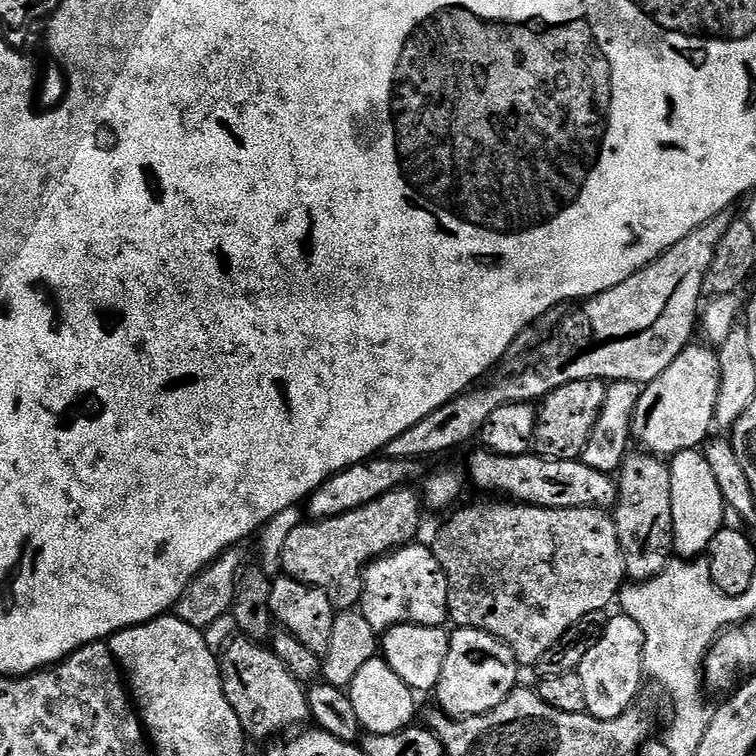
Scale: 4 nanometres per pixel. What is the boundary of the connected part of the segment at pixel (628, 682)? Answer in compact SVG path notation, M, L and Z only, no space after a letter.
M616 614L616 617L613 618L612 621L605 623L603 625L602 631L600 633L600 639L596 641L595 644L590 646L590 650L585 652L583 656L580 657L578 661L578 671L580 673L580 677L582 678L582 694L586 694L586 711L588 715L593 716L594 718L598 718L599 720L609 720L610 718L618 718L622 715L623 712L629 711L633 707L632 704L636 700L636 695L640 692L640 679L645 679L645 670L644 670L644 636L642 632L642 627L638 626L638 623L634 622L634 620L628 616L623 614Z

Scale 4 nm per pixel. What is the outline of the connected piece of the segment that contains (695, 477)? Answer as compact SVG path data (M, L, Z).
M700 450L678 452L670 460L670 502L672 503L672 543L685 558L707 553L711 539L724 528L724 502L715 471Z

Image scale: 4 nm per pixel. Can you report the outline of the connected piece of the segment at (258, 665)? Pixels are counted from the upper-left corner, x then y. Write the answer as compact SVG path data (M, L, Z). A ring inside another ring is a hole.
M237 638L225 652L219 653L220 681L226 694L226 702L238 714L238 722L245 733L252 734L255 728L284 728L287 724L307 721L308 693L305 685L278 658L271 647L247 638Z

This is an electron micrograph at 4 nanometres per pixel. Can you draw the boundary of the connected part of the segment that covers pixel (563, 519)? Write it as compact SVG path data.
M504 502L508 504L484 504L481 508L464 508L453 511L448 521L436 532L432 549L447 578L447 604L449 621L459 628L478 628L497 636L516 655L517 665L534 666L550 650L550 646L560 644L564 635L582 618L603 613L608 603L617 599L622 585L626 580L624 555L618 542L616 521L607 511L601 508L538 508L534 504Z

